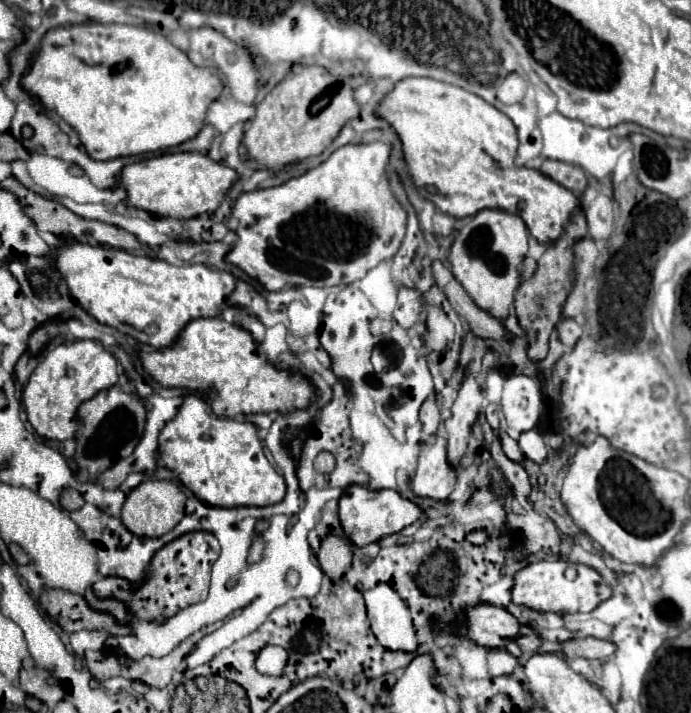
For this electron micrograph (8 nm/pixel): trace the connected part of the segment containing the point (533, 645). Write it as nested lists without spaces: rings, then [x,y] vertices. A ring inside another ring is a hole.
[[[522,630],[522,632],[516,636],[514,642],[520,646],[522,652],[530,652],[530,654],[540,648],[540,638],[538,638],[536,634],[532,634],[532,632],[526,632],[526,630]]]

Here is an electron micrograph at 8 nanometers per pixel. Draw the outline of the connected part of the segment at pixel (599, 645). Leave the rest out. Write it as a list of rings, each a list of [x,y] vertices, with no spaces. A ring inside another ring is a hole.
[[[570,638],[562,642],[562,654],[566,660],[572,658],[598,658],[604,660],[606,656],[614,654],[616,646],[608,640],[596,640],[596,638]]]

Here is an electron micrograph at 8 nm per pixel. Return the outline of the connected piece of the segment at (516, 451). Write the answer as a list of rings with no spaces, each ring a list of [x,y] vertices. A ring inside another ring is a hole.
[[[500,428],[498,438],[500,438],[500,444],[502,444],[504,454],[506,454],[510,460],[514,460],[514,462],[522,462],[524,454],[522,454],[522,450],[520,450],[518,442],[516,442],[516,440],[512,440],[512,438],[506,434],[506,430],[504,430],[504,428]]]

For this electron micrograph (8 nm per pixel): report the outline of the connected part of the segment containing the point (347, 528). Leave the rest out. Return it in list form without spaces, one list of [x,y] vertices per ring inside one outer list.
[[[348,486],[338,500],[338,518],[344,528],[344,534],[358,548],[370,542],[378,542],[384,536],[400,532],[402,528],[416,522],[420,514],[422,510],[414,502],[400,498],[400,494],[394,490],[370,492],[366,486]]]

